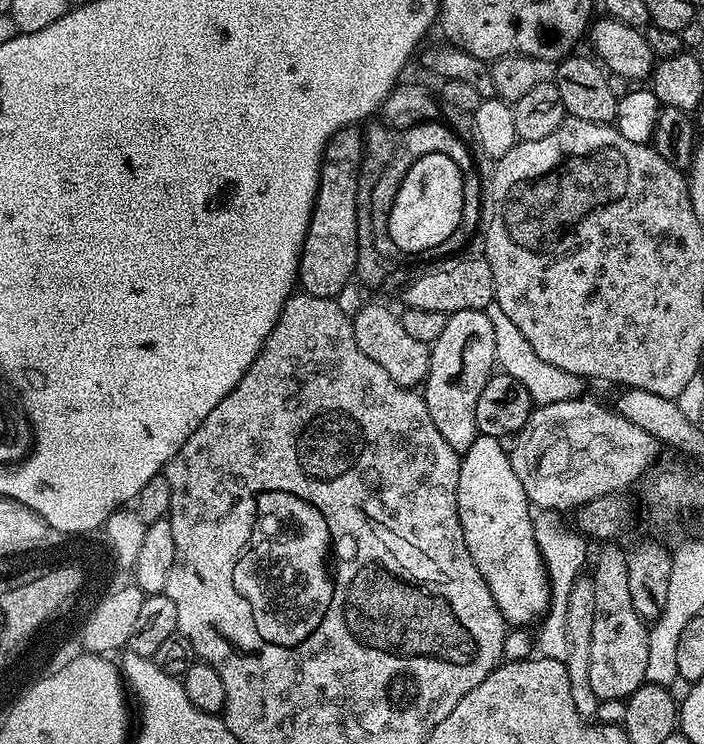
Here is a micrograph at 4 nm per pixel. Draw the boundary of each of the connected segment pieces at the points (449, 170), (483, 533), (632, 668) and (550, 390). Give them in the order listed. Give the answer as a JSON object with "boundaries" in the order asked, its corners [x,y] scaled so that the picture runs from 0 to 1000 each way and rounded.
{"boundaries":[[[[605,207],[587,220],[575,234],[564,265],[560,266],[554,310],[560,328],[570,341],[580,339],[612,340],[624,327],[639,320],[651,298],[662,288],[659,280],[661,233],[643,212],[631,207]]],[[[678,585],[668,605],[656,609],[648,671],[651,696],[656,702],[656,718],[662,723],[662,739],[668,739],[668,750],[673,750],[673,761],[679,761],[679,772],[685,772],[717,835],[727,841],[756,841],[777,823],[784,794],[778,786],[773,751],[759,723],[757,690],[747,669],[747,659],[741,659],[741,648],[736,648],[736,637],[730,637],[723,603],[717,598],[714,602],[713,597],[702,587]]],[[[858,734],[852,749],[838,763],[838,776],[844,788],[842,851],[838,852],[838,921],[854,941],[891,941],[901,927],[906,927],[918,917],[918,884],[920,872],[922,840],[903,824],[895,809],[895,777],[892,776],[892,742],[881,737]]],[[[700,406],[693,410],[690,418],[696,427],[696,438],[702,438],[702,470],[709,499],[739,511],[763,544],[815,538],[831,531],[831,507],[810,503],[804,497],[793,497],[793,492],[781,492],[781,487],[770,487],[770,481],[759,476],[759,465],[747,460],[741,444],[730,438],[730,431],[714,419],[713,411]]]]}

